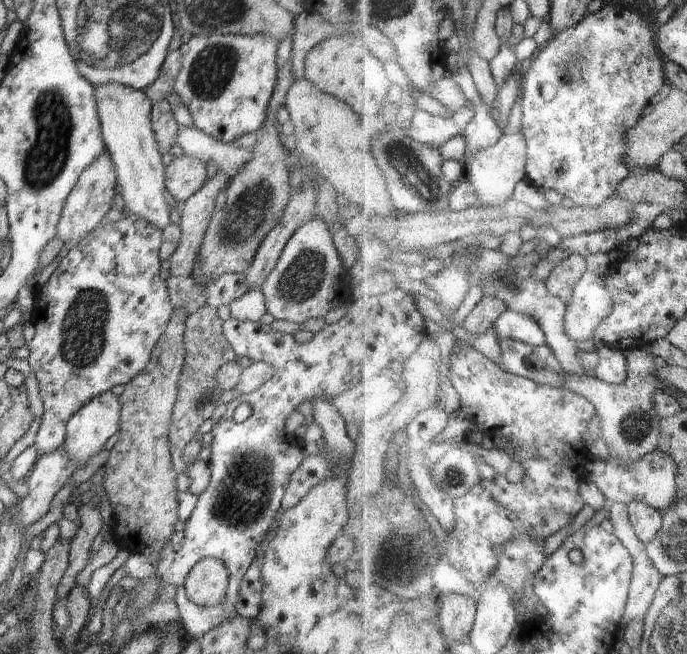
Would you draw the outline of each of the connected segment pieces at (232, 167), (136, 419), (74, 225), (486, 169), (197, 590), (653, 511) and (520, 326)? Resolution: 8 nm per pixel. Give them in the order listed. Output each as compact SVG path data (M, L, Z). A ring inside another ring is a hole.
M180 125L176 142L184 150L184 155L198 158L205 164L214 162L222 172L230 176L230 179L250 160L252 155L250 146L238 148L233 143L225 143L212 138L196 127Z
M174 308L172 316L168 322L168 326L164 331L164 334L160 337L160 340L156 341L154 348L152 349L152 354L146 368L142 370L138 376L135 376L125 384L124 392L119 397L119 401L121 404L121 416L120 416L120 424L118 430L120 430L120 438L114 444L113 448L109 450L110 455L108 456L107 462L103 465L105 467L105 476L102 478L99 487L103 492L103 495L110 502L110 507L113 510L112 516L112 541L117 542L120 546L121 550L127 551L129 554L139 553L142 555L150 555L150 554L160 554L162 550L164 550L166 544L170 542L170 538L174 536L175 531L179 528L179 520L177 508L178 508L178 496L177 496L177 486L176 486L176 478L178 476L177 472L174 470L173 462L170 454L170 447L168 442L169 436L169 428L172 423L172 414L173 408L176 402L177 394L178 394L178 381L180 380L180 373L185 361L185 346L184 346L184 331L186 319L188 318L188 314L186 314L186 310L182 310L182 308Z
M105 151L94 162L90 162L90 166L86 166L86 170L82 170L76 186L68 195L58 221L57 237L64 243L74 242L74 240L82 240L86 234L96 229L100 223L106 220L104 217L114 206L113 200L116 195L114 192L117 185L118 178L114 164L109 153Z
M522 126L506 131L502 140L486 150L480 152L468 151L468 172L470 180L474 183L478 198L484 206L498 206L500 200L510 200L514 190L527 175L528 140Z
M206 557L200 559L190 569L183 587L194 604L214 607L226 602L229 583L229 572L222 561Z
M632 502L629 506L631 520L640 540L644 544L652 544L665 524L664 513L644 502Z
M508 309L500 316L495 326L500 340L514 338L518 342L534 346L548 344L546 331L542 330L542 323L530 314L520 314L520 312Z

